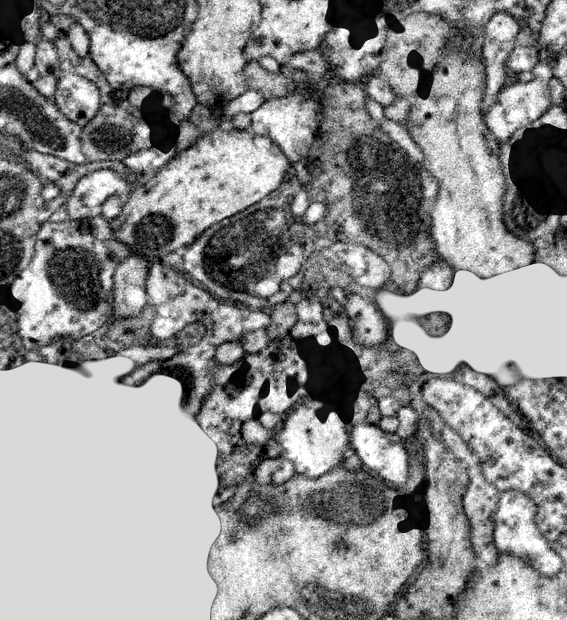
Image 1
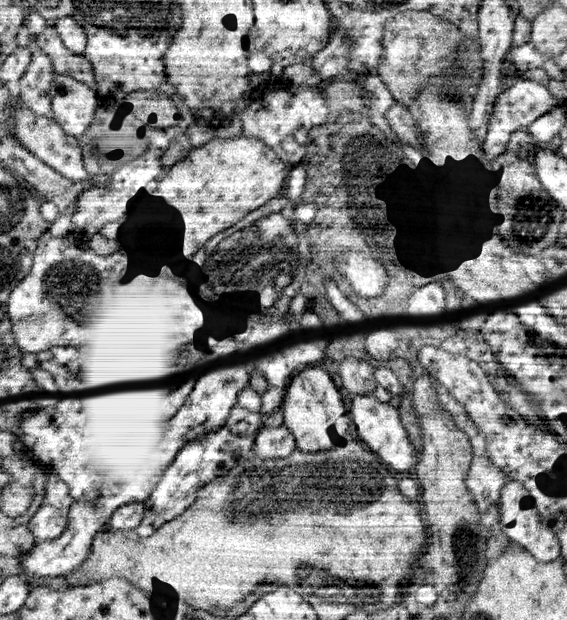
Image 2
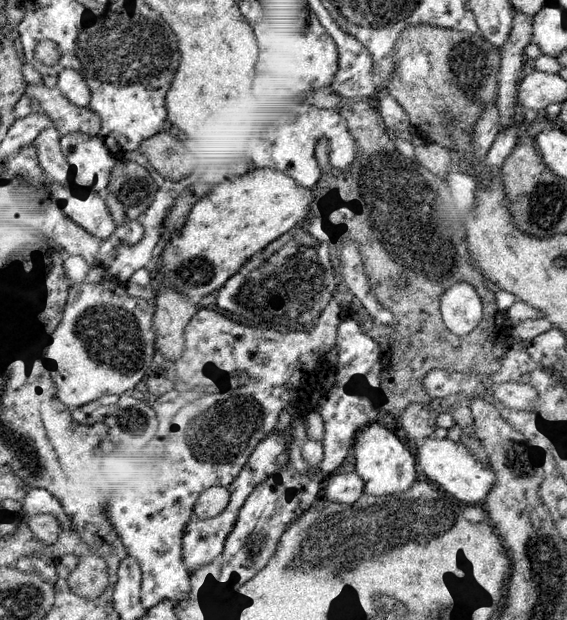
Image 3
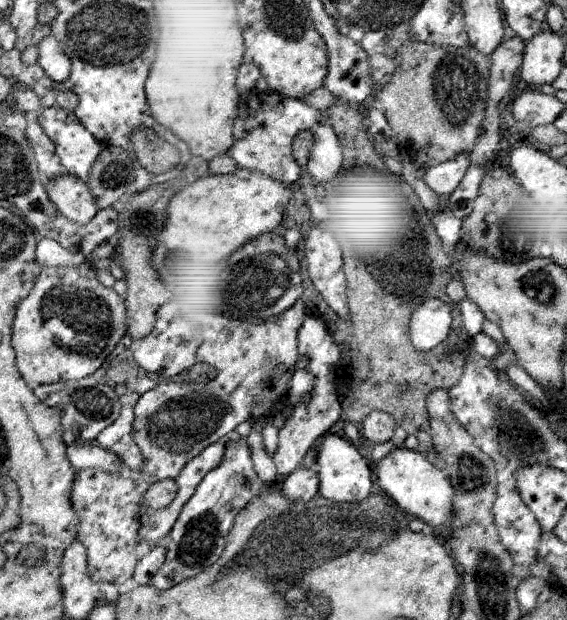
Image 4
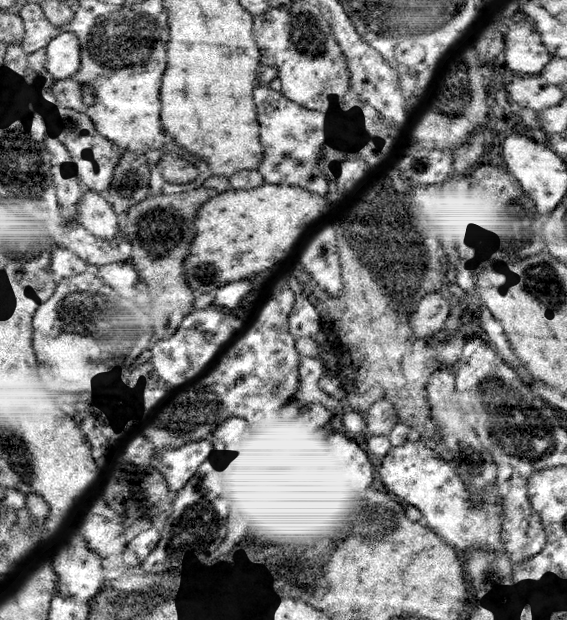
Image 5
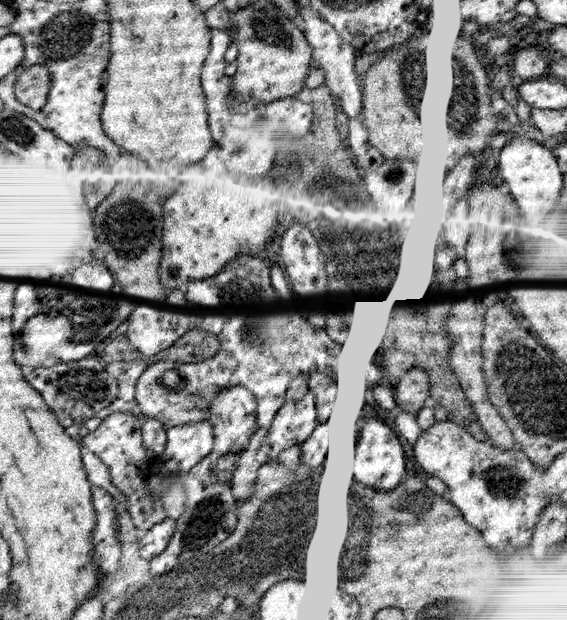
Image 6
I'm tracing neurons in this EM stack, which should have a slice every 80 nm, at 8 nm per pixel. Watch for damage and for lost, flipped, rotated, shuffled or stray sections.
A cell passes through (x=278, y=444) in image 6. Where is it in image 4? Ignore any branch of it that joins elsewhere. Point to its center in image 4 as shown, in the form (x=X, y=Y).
(x=308, y=423)

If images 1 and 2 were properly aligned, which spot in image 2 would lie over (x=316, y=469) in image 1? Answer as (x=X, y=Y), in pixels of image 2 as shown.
(x=312, y=444)

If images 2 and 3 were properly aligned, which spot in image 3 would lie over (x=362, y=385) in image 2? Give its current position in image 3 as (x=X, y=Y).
(x=424, y=428)

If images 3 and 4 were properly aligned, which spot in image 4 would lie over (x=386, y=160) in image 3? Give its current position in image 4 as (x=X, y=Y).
(x=367, y=166)

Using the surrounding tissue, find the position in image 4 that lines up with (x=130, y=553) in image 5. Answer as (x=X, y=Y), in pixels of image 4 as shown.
(x=139, y=568)

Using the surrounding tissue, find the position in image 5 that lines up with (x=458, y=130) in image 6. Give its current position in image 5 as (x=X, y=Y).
(x=456, y=124)

